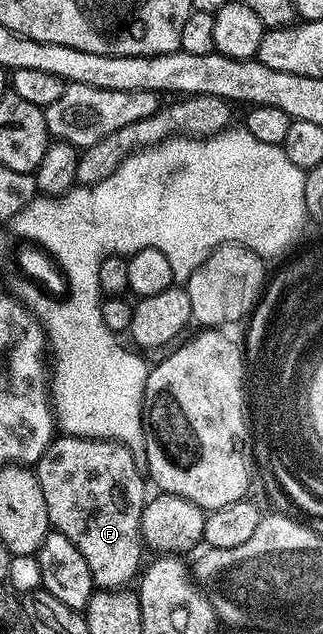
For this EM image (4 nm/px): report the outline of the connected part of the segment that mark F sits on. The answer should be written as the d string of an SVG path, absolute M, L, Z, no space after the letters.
M62 433L38 458L36 474L48 504L51 528L64 533L80 549L88 569L92 569L95 588L122 589L128 585L125 583L133 584L144 563L142 510L148 492L147 480L136 469L132 453L114 439L85 439Z

